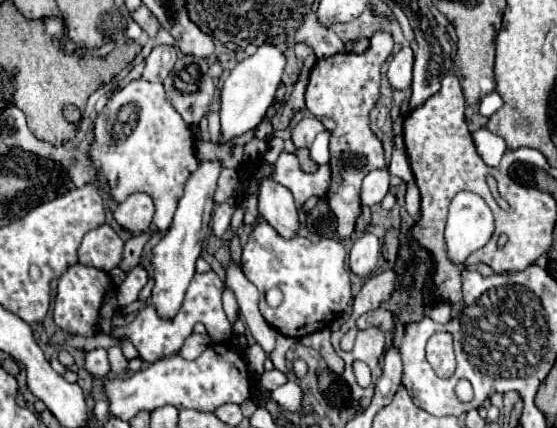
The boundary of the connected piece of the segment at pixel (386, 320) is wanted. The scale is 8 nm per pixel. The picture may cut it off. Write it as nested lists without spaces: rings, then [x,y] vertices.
[[[382,308],[370,311],[362,316],[356,322],[358,329],[366,329],[368,327],[378,327],[384,332],[395,333],[395,323],[393,315],[390,311]]]

